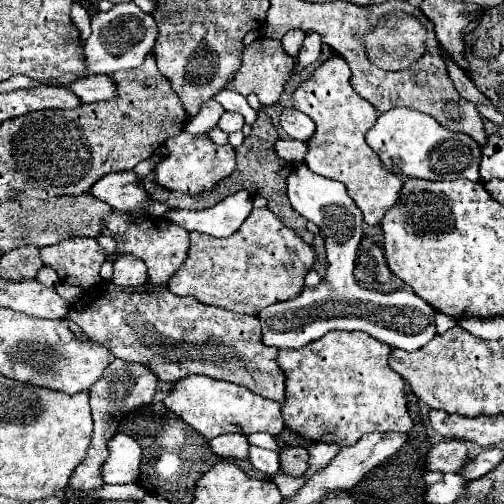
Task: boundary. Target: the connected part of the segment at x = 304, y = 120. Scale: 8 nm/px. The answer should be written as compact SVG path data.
M285 108L283 110L283 130L297 140L307 142L311 138L311 134L315 134L315 122L311 118L307 118L303 112L299 110L291 110Z

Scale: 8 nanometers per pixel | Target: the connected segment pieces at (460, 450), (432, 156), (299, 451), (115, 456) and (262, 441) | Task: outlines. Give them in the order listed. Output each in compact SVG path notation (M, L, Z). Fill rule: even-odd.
M445 440L441 444L435 444L431 452L427 452L427 470L437 472L453 472L459 474L461 468L465 468L469 460L469 450L465 442L459 440Z
M393 108L379 114L373 128L367 132L367 144L379 154L387 170L407 178L423 180L479 180L481 148L467 134L457 134L439 126L429 114L413 112L407 108Z
M285 446L281 448L281 472L289 476L301 476L307 472L307 450L301 446Z
M115 434L109 440L109 458L103 464L105 484L127 484L135 482L141 474L143 450L133 436Z
M251 434L251 436L247 436L249 440L251 440L251 444L257 444L257 446L263 446L263 448L271 448L271 450L279 450L279 444L277 444L277 440L275 440L275 436L271 436L271 434Z

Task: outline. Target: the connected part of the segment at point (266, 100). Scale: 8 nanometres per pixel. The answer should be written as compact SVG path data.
M257 38L257 40L253 40L253 42L245 48L243 66L241 66L239 74L235 74L229 90L235 90L235 92L239 92L239 94L243 94L243 96L257 94L257 98L259 98L259 102L261 102L263 106L273 106L273 104L281 98L281 94L285 92L287 82L289 82L291 76L293 76L293 68L295 68L295 62L283 52L279 40Z

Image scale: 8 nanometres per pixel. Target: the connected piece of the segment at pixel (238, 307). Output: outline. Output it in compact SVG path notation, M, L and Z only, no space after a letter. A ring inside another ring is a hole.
M253 208L243 226L229 238L215 238L201 232L191 232L191 250L187 262L171 276L167 288L171 288L173 294L177 296L195 296L197 300L211 306L257 316L263 308L275 302L297 298L303 292L305 276L309 270L313 270L313 264L315 264L313 246L309 246L295 230L279 222L279 218L269 208Z

